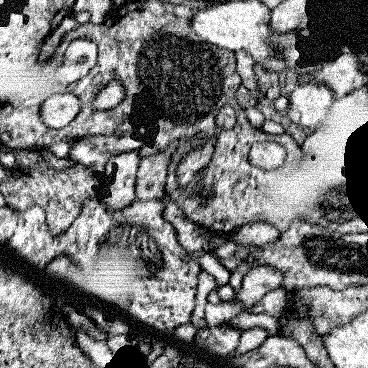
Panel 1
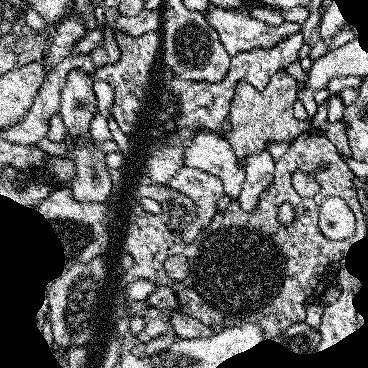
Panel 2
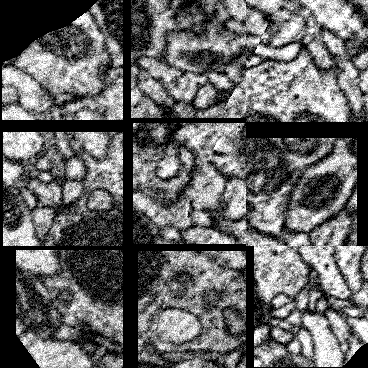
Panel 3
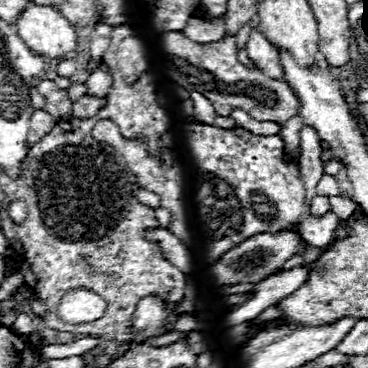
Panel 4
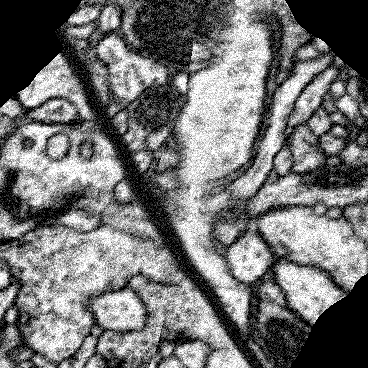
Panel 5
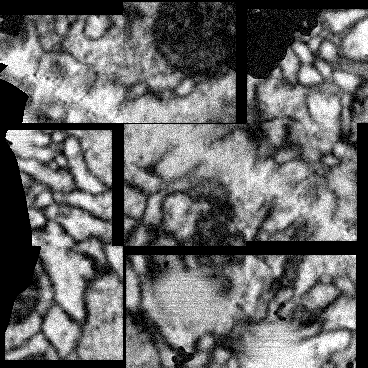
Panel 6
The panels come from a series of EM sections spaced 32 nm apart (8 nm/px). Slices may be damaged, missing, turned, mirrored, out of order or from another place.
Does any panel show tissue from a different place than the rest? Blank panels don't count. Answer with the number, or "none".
5

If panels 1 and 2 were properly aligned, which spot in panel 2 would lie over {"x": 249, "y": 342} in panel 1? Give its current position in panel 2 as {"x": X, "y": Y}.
{"x": 56, "y": 124}

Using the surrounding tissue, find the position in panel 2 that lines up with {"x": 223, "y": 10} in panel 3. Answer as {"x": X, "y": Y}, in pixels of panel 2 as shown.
{"x": 39, "y": 144}

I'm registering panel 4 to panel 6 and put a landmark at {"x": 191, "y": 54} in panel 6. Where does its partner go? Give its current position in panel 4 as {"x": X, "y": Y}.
{"x": 111, "y": 196}

